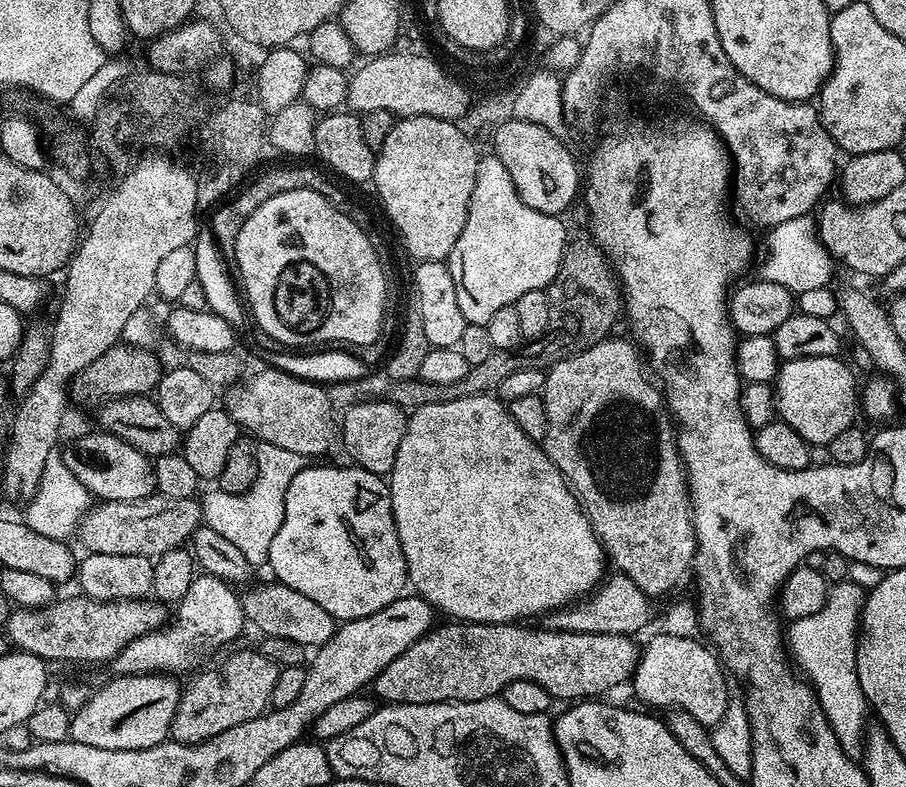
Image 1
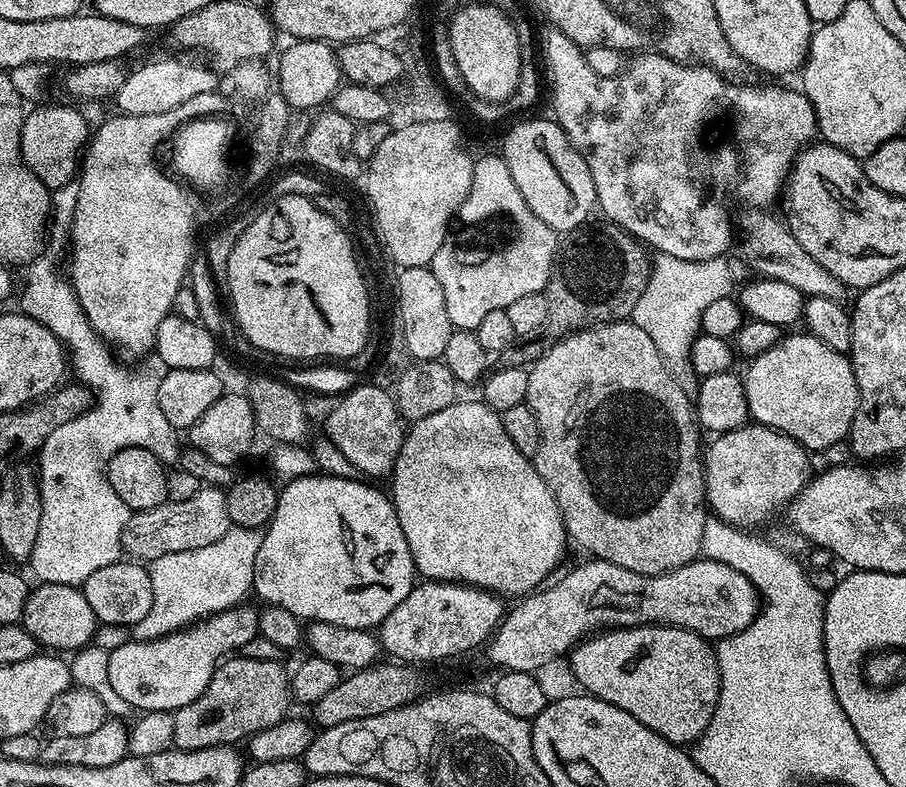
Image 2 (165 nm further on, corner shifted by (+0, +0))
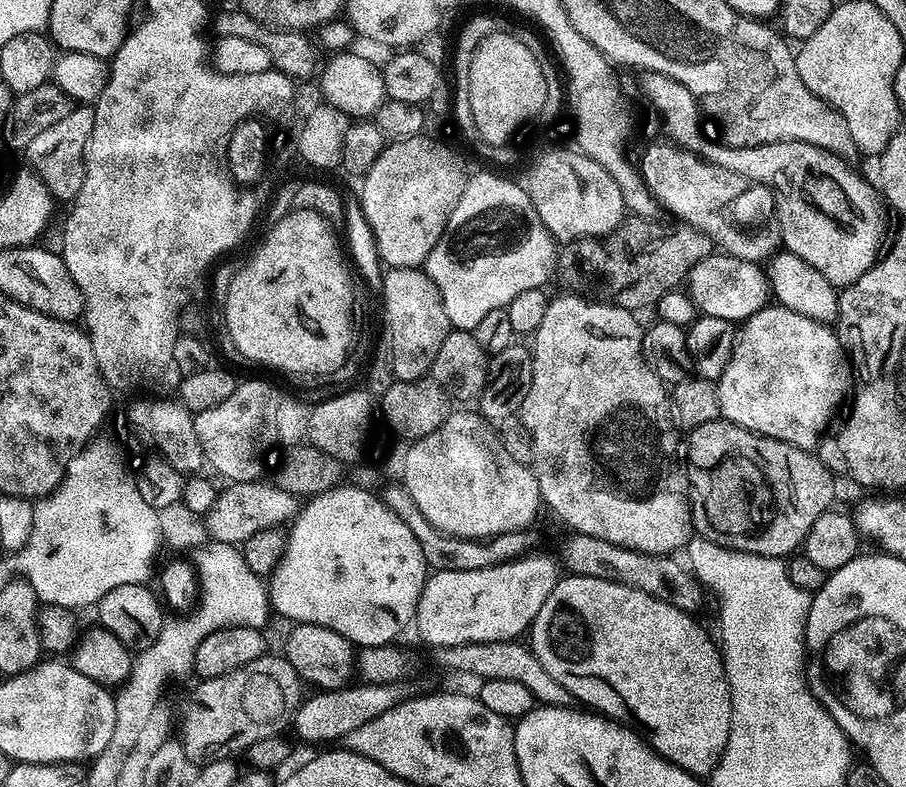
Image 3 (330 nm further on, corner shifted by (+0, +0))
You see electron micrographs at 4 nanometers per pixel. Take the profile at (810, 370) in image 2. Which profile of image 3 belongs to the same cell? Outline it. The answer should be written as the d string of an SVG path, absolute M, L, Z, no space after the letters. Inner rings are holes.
M769 306L743 321L736 338L736 348L720 376L718 387L723 419L757 432L760 436L812 450L829 431L828 423L839 410L844 395L845 400L849 395L850 360L839 335L829 325L819 324L814 318L806 318L802 314L794 314L794 310L789 308Z

